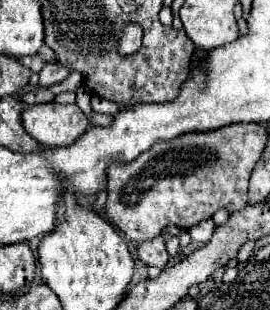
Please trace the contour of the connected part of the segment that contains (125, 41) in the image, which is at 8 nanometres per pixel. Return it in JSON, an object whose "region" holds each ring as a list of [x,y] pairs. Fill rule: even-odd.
{"region":[[[125,25],[123,31],[121,31],[121,37],[119,37],[119,55],[133,55],[139,51],[141,47],[141,41],[143,41],[143,29],[141,25]]]}

